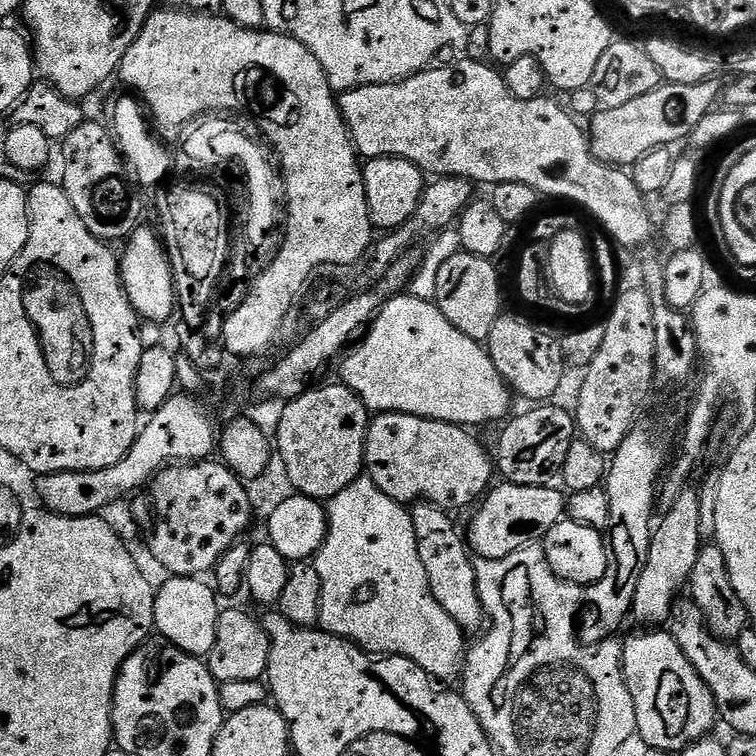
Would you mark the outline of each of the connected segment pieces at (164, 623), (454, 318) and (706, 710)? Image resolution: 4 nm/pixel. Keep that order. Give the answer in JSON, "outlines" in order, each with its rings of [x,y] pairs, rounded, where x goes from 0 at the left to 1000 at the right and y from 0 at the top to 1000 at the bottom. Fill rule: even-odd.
{"outlines":[[[[229,762],[205,779],[205,835],[225,848],[235,860],[253,868],[272,870],[283,860],[283,839],[288,839],[288,817],[294,808],[288,784],[279,771],[257,762]],[[287,794],[287,795],[286,795]]],[[[612,331],[606,332],[601,336],[601,341],[585,347],[585,357],[579,357],[579,373],[577,374],[574,401],[577,406],[585,410],[585,415],[590,415],[590,426],[595,426],[595,431],[611,437],[611,442],[616,442],[616,447],[627,447],[636,452],[644,451],[653,426],[660,423],[664,417],[664,409],[661,409],[661,365],[651,349],[655,348],[647,340],[628,339]]],[[[847,833],[843,841],[836,841],[832,847],[824,848],[825,854],[825,896],[831,903],[833,913],[833,923],[839,923],[839,944],[841,946],[841,966],[845,978],[852,978],[851,981],[856,988],[869,989],[870,992],[881,992],[886,997],[903,996],[905,991],[911,989],[915,984],[922,984],[925,979],[933,978],[938,972],[937,968],[946,958],[950,958],[950,943],[947,930],[939,918],[939,913],[929,902],[929,897],[918,886],[918,881],[913,881],[913,876],[907,870],[907,865],[902,865],[902,860],[897,860],[897,849],[892,849],[888,835],[884,833]]]]}

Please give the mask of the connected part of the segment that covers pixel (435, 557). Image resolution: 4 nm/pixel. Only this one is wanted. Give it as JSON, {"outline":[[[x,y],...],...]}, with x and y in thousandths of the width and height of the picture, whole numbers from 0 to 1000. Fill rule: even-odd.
{"outline":[[[552,664],[544,668],[542,676],[548,712],[553,712],[553,738],[558,738],[563,770],[569,770],[569,780],[579,802],[585,802],[585,807],[590,807],[590,812],[595,812],[595,817],[601,817],[601,823],[606,823],[615,837],[624,839],[635,824],[642,824],[643,816],[630,774],[630,747],[610,700],[608,704],[603,700],[598,689],[602,687],[594,679],[573,667]]]}

